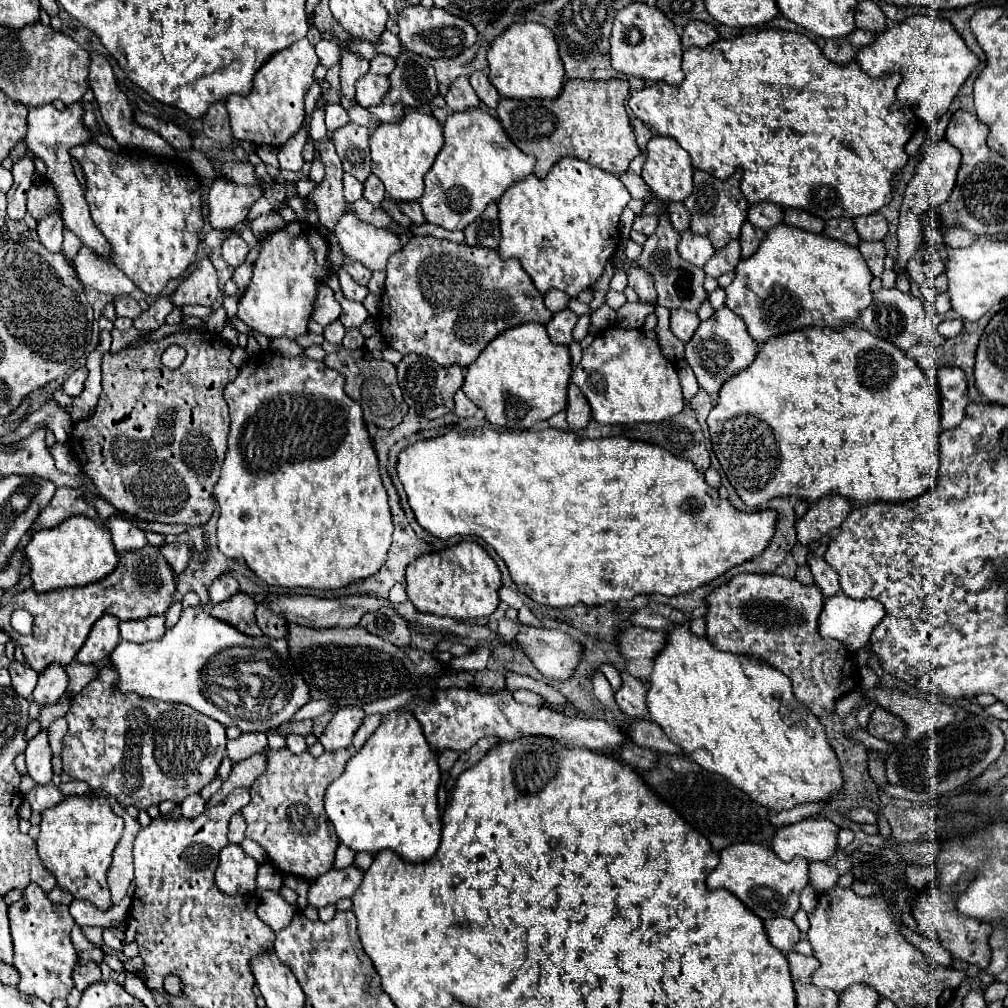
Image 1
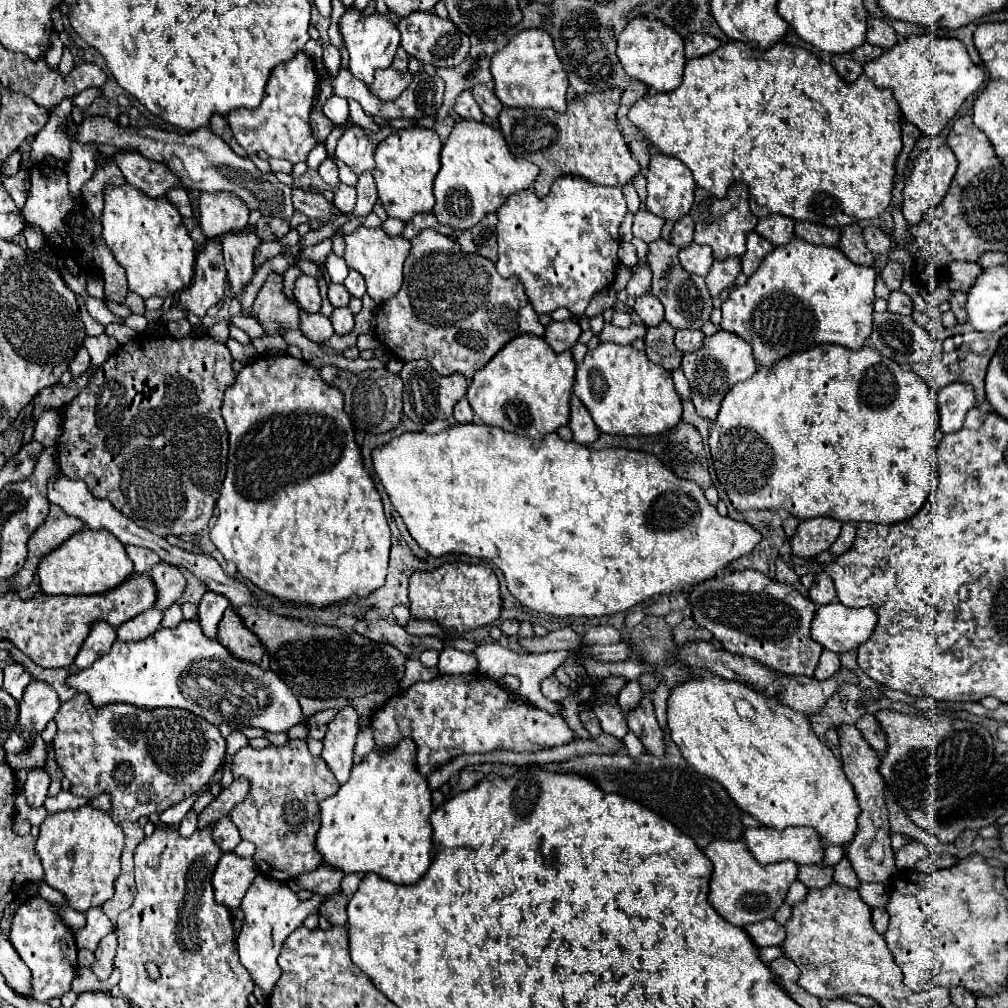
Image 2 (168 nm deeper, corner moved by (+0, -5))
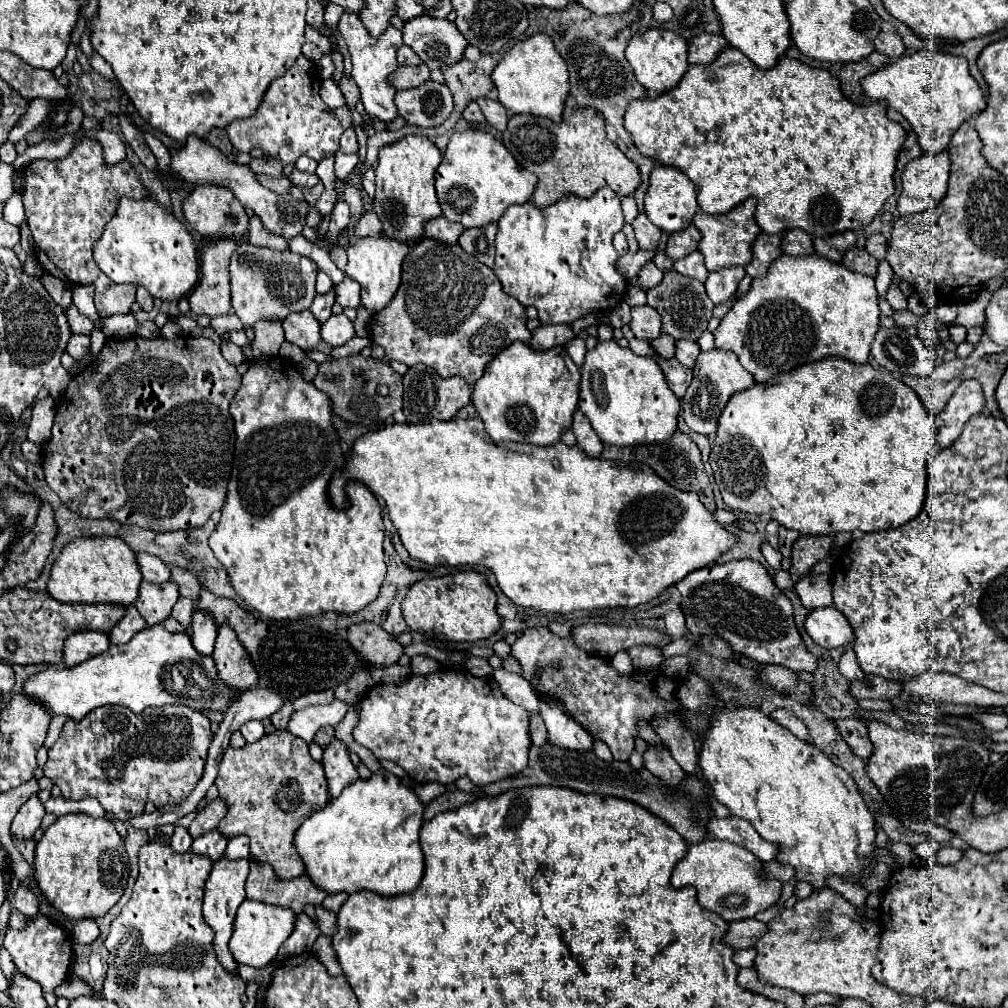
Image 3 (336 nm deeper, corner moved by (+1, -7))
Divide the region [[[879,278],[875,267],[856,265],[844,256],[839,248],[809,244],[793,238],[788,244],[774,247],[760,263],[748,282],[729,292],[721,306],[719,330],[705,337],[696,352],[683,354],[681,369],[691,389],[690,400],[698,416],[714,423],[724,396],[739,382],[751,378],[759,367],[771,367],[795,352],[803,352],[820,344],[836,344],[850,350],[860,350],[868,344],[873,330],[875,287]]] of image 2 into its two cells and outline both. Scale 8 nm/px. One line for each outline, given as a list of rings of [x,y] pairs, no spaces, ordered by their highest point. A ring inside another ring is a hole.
[[[793,238],[788,244],[774,247],[760,263],[748,282],[729,292],[721,306],[719,329],[732,332],[751,347],[754,361],[759,367],[771,367],[795,352],[803,352],[820,344],[836,344],[850,350],[860,350],[868,344],[873,330],[875,287],[879,278],[875,267],[856,265],[839,248],[809,244]]]
[[[719,329],[712,336],[705,337],[702,347],[696,352],[683,354],[681,369],[689,382],[691,389],[689,399],[694,403],[698,416],[714,423],[724,396],[734,385],[751,378],[758,371],[758,366],[748,343],[739,336],[732,335],[732,332]]]

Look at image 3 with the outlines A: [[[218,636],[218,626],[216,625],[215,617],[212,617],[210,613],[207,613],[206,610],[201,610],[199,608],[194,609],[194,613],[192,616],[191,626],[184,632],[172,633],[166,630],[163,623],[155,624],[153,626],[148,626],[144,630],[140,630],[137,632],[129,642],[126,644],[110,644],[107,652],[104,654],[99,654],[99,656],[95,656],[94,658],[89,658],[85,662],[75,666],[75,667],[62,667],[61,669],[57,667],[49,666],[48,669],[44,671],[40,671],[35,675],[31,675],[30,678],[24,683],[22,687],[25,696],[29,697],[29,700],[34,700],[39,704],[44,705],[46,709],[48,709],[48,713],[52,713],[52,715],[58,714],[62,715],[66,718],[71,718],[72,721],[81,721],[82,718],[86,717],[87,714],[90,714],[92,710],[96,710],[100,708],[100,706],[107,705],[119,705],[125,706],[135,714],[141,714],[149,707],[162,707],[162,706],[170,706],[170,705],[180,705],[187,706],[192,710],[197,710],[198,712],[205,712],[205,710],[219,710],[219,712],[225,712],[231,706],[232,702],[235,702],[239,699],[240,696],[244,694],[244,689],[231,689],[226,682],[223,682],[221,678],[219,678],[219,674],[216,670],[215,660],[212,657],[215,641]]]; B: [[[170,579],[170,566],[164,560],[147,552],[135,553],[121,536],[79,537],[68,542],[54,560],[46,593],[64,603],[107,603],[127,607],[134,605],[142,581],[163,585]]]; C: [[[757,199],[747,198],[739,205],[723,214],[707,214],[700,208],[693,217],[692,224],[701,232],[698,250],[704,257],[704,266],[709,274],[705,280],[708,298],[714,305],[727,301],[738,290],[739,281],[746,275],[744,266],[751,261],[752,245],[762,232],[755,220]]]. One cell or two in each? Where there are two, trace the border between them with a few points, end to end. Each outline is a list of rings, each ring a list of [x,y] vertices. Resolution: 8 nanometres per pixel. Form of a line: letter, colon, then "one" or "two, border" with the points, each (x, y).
A: two, border (188, 628), (191, 634), (190, 640), (194, 648), (199, 653), (211, 655)
B: two, border (136, 553), (136, 563), (143, 580)
C: two, border (743, 267), (732, 265), (709, 271)

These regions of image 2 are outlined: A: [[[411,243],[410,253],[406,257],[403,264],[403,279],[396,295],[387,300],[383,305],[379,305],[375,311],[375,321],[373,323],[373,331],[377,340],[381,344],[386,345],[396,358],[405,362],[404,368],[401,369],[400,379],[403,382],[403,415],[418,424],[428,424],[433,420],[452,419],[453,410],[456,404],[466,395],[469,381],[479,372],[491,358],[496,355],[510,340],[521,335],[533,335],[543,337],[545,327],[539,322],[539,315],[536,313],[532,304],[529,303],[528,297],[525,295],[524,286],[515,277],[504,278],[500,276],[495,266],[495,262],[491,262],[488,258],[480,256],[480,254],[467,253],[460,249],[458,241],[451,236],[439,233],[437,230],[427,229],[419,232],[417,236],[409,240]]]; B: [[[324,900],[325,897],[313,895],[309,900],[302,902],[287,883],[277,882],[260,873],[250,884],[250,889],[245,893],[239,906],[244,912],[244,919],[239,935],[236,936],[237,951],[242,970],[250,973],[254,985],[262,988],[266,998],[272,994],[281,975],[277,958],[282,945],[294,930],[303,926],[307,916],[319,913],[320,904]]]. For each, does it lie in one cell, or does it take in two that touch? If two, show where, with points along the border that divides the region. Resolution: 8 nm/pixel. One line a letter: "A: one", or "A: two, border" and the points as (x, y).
A: two, border (405, 362), (422, 358), (440, 374), (447, 375), (458, 372), (468, 381)
B: one

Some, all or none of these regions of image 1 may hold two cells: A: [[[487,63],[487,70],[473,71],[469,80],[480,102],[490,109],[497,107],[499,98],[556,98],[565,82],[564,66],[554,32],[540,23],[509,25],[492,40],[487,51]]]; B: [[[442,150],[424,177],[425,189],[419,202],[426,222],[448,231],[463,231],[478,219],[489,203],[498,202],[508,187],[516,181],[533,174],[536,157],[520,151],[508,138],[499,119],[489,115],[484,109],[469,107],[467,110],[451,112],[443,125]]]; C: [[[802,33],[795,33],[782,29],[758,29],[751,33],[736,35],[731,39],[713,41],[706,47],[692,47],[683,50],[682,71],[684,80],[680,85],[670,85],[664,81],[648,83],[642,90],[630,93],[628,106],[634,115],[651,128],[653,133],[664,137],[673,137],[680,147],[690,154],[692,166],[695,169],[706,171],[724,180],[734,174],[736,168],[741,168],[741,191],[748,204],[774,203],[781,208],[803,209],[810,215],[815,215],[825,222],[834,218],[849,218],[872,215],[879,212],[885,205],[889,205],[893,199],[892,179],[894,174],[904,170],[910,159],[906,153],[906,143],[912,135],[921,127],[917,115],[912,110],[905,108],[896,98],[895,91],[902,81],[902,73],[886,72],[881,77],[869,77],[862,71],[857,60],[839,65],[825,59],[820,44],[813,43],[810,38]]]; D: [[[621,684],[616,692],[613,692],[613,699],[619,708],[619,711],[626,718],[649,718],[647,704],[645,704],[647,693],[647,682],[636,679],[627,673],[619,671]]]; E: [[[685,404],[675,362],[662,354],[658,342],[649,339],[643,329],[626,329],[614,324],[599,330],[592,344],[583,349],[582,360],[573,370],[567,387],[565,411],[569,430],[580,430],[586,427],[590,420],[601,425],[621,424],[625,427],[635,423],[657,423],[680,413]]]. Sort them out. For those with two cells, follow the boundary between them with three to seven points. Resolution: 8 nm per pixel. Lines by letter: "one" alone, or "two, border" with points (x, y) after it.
A: two, border (487, 70), (488, 79), (500, 97)
B: one
C: one
D: one
E: two, border (571, 382), (579, 388), (586, 399), (590, 407), (591, 419)

